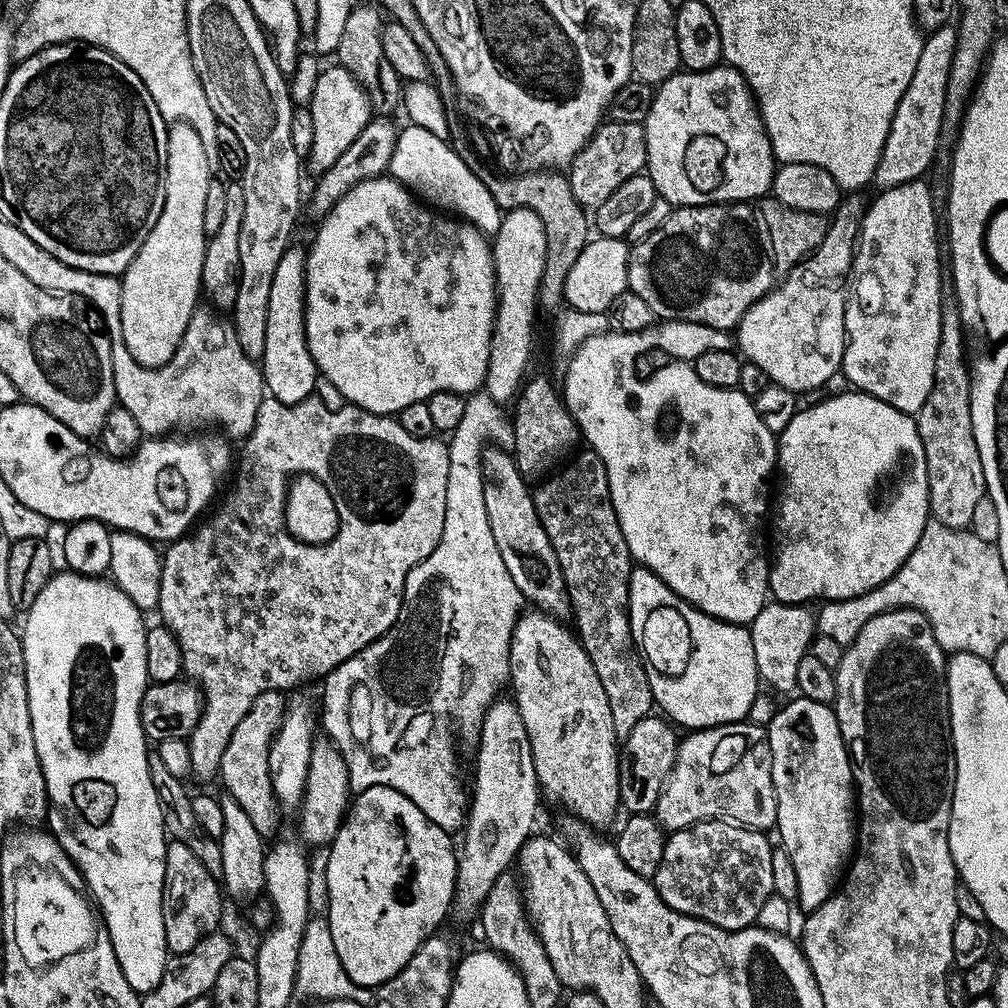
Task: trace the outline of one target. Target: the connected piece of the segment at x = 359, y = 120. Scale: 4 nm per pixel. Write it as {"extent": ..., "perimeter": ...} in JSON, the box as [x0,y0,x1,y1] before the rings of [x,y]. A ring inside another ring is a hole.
{"extent":[306,64,372,174],"perimeter":[[[332,64],[321,71],[310,107],[314,118],[314,146],[310,146],[308,151],[306,168],[309,173],[319,174],[334,164],[335,159],[346,151],[371,121],[372,105],[362,85],[350,71],[339,64]]]}

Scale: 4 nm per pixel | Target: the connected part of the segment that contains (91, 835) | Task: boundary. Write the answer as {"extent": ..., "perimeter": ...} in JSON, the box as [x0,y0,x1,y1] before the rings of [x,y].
{"extent":[22,571,170,994],"perimeter":[[[57,571],[42,586],[42,594],[34,598],[34,606],[26,610],[28,616],[22,628],[24,646],[24,673],[26,674],[26,698],[30,706],[30,726],[34,730],[34,750],[38,750],[38,762],[42,766],[42,774],[48,791],[48,814],[46,825],[53,832],[55,843],[60,845],[65,857],[74,865],[75,871],[82,877],[83,887],[87,895],[94,901],[98,909],[102,927],[107,932],[114,946],[114,954],[118,958],[118,966],[122,966],[122,974],[126,974],[126,982],[130,982],[137,994],[154,990],[158,982],[162,982],[164,967],[167,966],[170,953],[166,942],[166,926],[162,914],[162,898],[164,897],[164,867],[166,866],[166,850],[169,841],[163,824],[163,810],[159,802],[159,794],[151,782],[150,766],[147,758],[150,741],[144,736],[143,724],[140,721],[140,703],[144,692],[150,685],[146,670],[146,623],[142,612],[134,602],[123,593],[111,579],[98,576],[83,576],[77,572]]]}

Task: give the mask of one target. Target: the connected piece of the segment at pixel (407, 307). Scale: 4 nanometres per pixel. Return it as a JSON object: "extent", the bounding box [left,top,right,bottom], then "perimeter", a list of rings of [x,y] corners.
{"extent":[304,174,496,416],"perimeter":[[[385,174],[366,182],[358,182],[319,221],[304,262],[304,329],[316,371],[329,379],[343,394],[349,405],[376,412],[380,416],[399,414],[406,406],[419,400],[428,401],[439,391],[471,394],[483,389],[486,366],[490,360],[492,327],[496,321],[496,275],[492,265],[492,246],[489,237],[473,224],[448,214],[437,214],[425,201],[409,192],[404,185]]]}

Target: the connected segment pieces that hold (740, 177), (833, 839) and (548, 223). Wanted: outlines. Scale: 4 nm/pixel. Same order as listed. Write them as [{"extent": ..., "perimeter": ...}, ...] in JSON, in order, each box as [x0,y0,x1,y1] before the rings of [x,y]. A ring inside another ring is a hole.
[{"extent":[643,66,778,208],"perimeter":[[[717,66],[700,72],[676,72],[655,89],[643,125],[648,151],[646,175],[654,182],[657,193],[672,206],[693,208],[699,204],[755,202],[769,195],[778,161],[760,121],[752,90],[737,68]],[[744,156],[756,156],[756,164],[747,164]]]},{"extent":[766,695,858,913],"perimeter":[[[797,695],[796,700],[792,700],[769,724],[766,724],[768,741],[770,742],[770,754],[772,755],[772,781],[774,782],[774,794],[776,795],[776,826],[775,831],[780,832],[779,843],[785,852],[788,853],[790,862],[794,862],[794,870],[798,874],[798,901],[799,907],[804,907],[805,913],[814,912],[822,902],[826,902],[832,893],[836,891],[841,883],[842,877],[846,872],[846,865],[854,852],[854,841],[857,839],[858,832],[854,827],[854,781],[852,778],[852,762],[848,759],[848,747],[844,745],[844,739],[838,726],[835,707],[831,704],[814,702],[810,698]]]},{"extent":[481,169,592,311],"perimeter":[[[538,169],[536,171],[523,171],[515,174],[488,174],[485,173],[481,180],[489,190],[490,194],[494,196],[494,200],[498,202],[501,211],[508,211],[510,209],[528,208],[534,210],[540,218],[546,231],[546,263],[543,266],[542,280],[539,286],[539,294],[537,296],[539,305],[557,311],[563,307],[564,288],[566,277],[571,270],[573,264],[582,252],[584,246],[589,242],[592,232],[589,215],[583,205],[574,198],[573,191],[570,188],[568,177],[565,173],[555,169]]]}]

